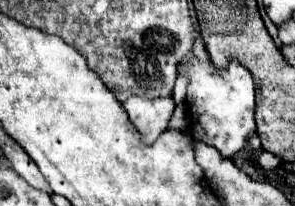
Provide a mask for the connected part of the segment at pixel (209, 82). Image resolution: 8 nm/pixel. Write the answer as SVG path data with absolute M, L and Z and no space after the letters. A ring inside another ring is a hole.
M193 56L183 68L187 76L187 108L191 112L191 136L213 146L225 158L233 158L243 152L249 136L255 132L255 84L251 72L237 60L229 62L227 68L217 68L209 58L201 60Z

